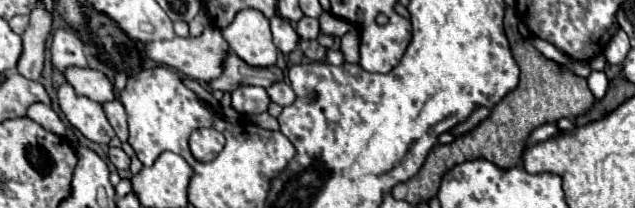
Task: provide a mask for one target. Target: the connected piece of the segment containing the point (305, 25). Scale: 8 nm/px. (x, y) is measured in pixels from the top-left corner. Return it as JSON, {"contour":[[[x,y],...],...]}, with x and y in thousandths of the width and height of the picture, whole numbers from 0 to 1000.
{"contour":[[[476,82],[466,120],[466,159],[476,188],[498,188],[504,168],[504,130],[501,130],[501,91],[491,82]]]}

